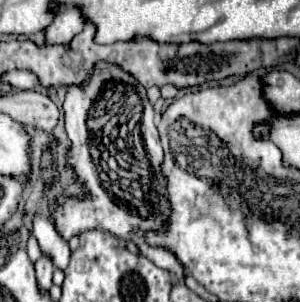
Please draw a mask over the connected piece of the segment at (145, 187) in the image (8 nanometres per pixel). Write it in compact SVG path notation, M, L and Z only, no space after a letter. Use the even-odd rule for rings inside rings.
M98 61L84 83L66 87L64 115L66 133L72 141L70 165L86 183L88 197L60 197L56 201L54 225L60 235L68 241L72 235L102 227L120 239L134 241L144 257L182 279L186 273L184 267L180 267L168 251L148 247L142 237L142 233L156 227L156 223L164 223L164 215L168 215L164 177L160 175L162 145L146 89L120 65Z

